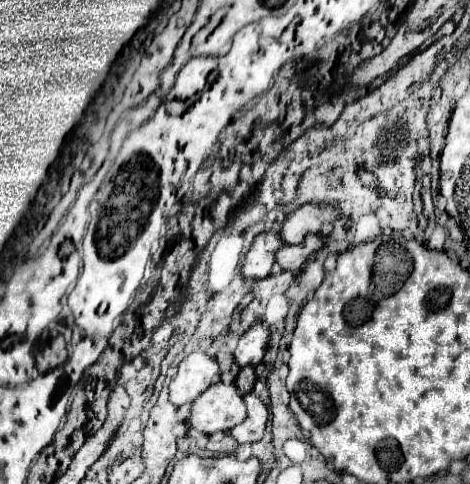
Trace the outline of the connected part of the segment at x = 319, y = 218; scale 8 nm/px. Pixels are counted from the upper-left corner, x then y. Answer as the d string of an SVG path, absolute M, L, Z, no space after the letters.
M301 205L287 215L279 233L287 245L299 245L305 235L319 233L325 223L333 223L337 217L339 209L335 205Z

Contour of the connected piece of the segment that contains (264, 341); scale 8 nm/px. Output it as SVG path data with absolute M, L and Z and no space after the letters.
M255 321L255 325L239 339L239 345L235 349L235 363L239 363L241 367L259 365L267 351L269 339L271 329L265 327L261 321Z

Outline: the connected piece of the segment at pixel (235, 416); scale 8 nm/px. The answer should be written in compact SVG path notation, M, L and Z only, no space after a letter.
M213 383L205 389L195 401L191 409L189 425L197 431L215 433L229 431L247 417L247 407L243 397L239 395L235 383Z

